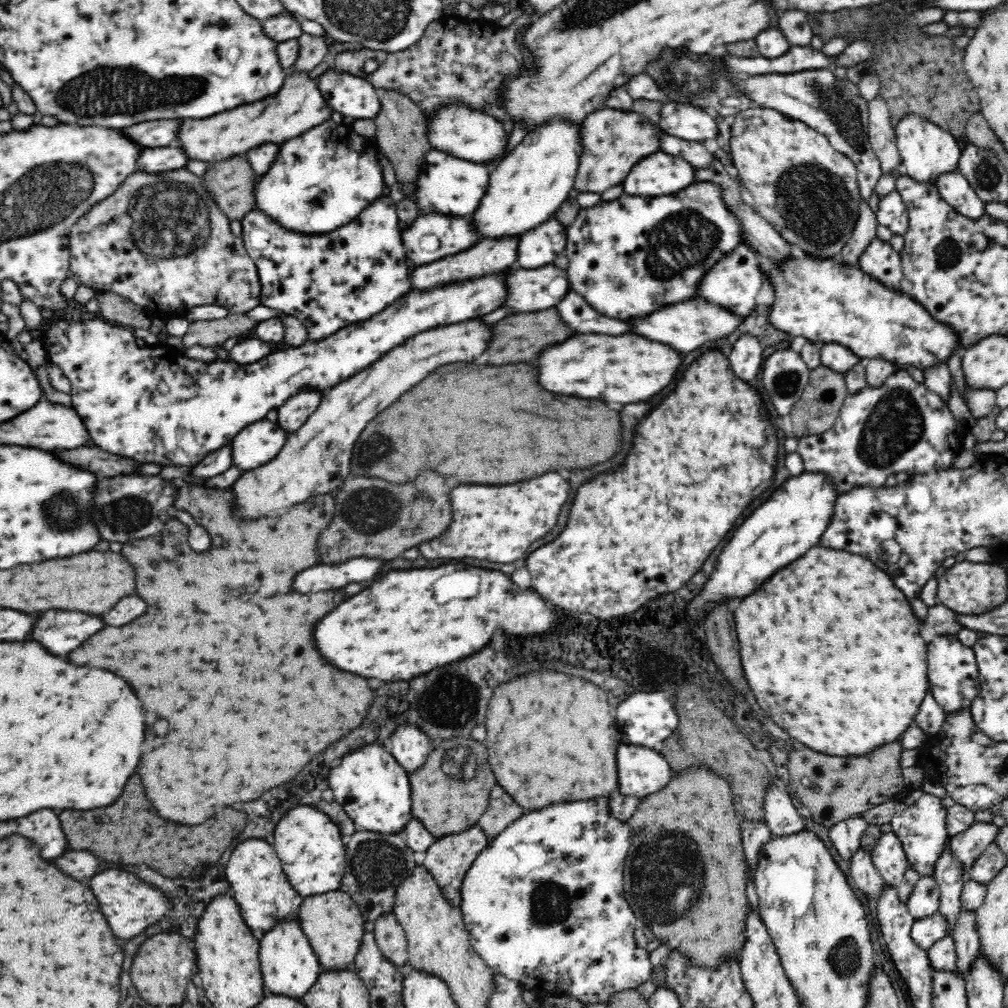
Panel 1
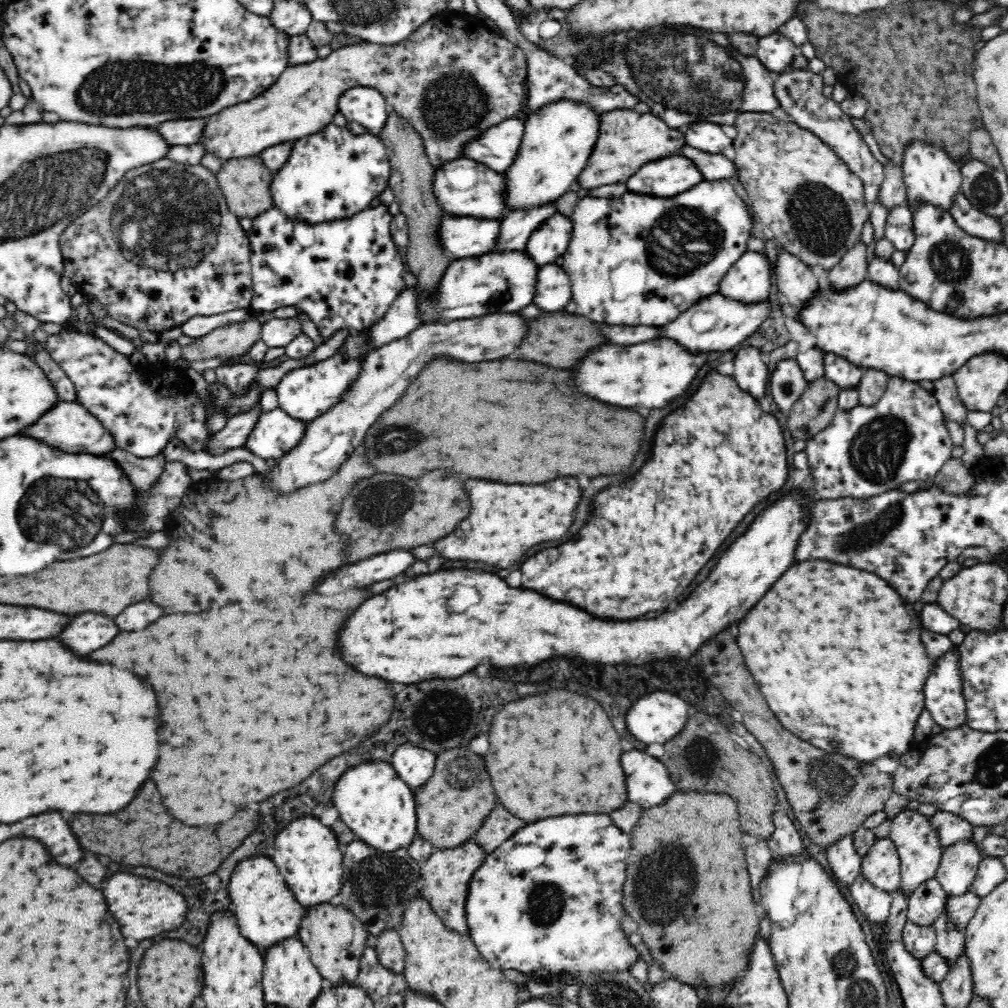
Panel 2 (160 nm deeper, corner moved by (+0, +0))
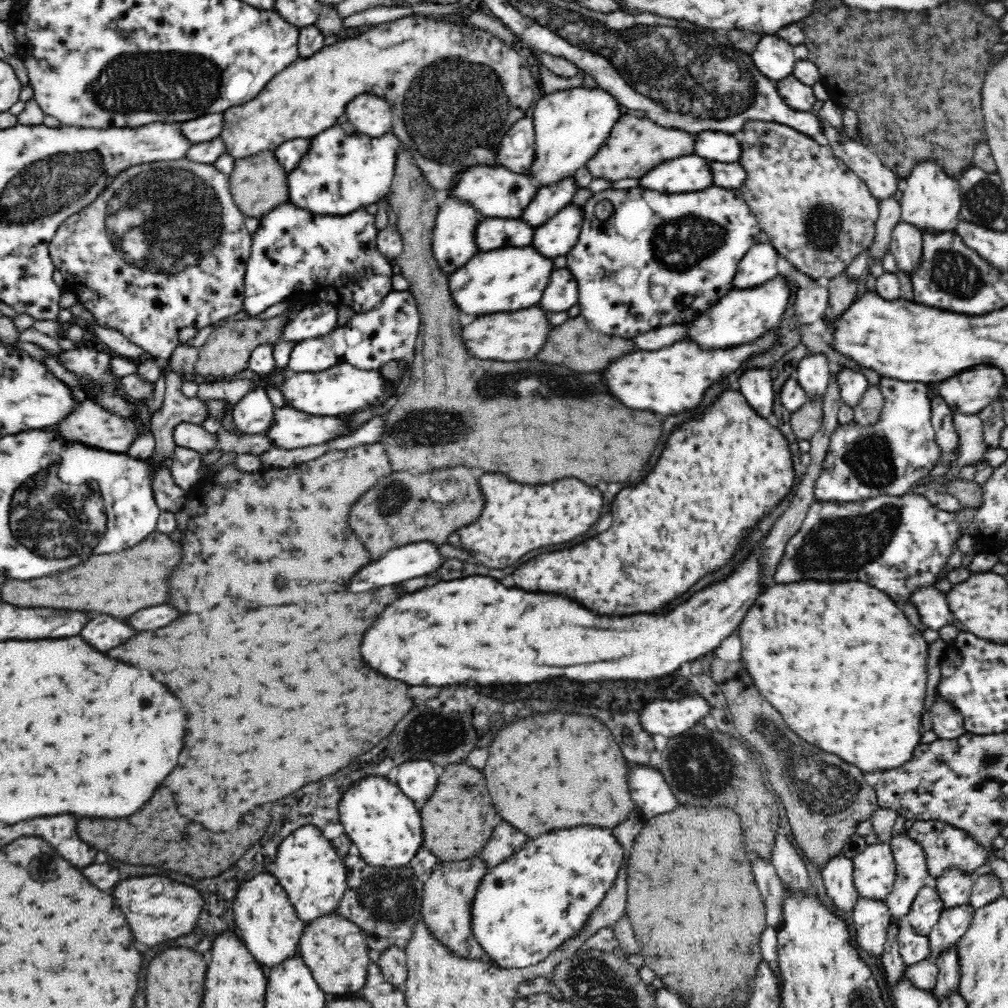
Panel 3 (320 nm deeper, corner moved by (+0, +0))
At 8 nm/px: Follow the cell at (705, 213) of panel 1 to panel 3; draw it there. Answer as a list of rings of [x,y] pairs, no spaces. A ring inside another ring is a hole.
[[[710,186],[702,192],[688,192],[688,194],[660,194],[656,190],[644,190],[644,188],[630,188],[630,190],[604,190],[600,194],[594,194],[590,202],[584,206],[584,224],[579,234],[576,246],[565,254],[567,269],[572,271],[578,285],[578,306],[581,308],[581,316],[588,321],[590,329],[604,335],[622,336],[622,338],[634,338],[640,336],[652,328],[670,326],[672,322],[690,322],[690,320],[668,320],[668,318],[696,318],[711,309],[728,291],[731,291],[733,280],[738,270],[740,259],[748,252],[748,249],[756,242],[756,233],[760,231],[760,225],[752,214],[751,207],[744,201],[742,192],[738,190],[724,190],[718,186]],[[600,200],[608,200],[614,208],[612,216],[608,220],[596,220],[596,204]]]

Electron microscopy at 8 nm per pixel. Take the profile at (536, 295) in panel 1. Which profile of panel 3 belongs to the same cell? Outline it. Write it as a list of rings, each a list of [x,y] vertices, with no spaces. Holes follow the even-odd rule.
[[[567,267],[554,269],[550,282],[541,298],[543,309],[550,312],[568,312],[578,302],[579,292],[576,279]]]

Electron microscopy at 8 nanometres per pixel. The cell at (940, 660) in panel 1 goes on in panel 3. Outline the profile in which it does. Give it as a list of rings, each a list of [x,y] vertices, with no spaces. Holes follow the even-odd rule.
[[[944,699],[935,700],[930,716],[938,739],[952,740],[966,733],[961,714]]]

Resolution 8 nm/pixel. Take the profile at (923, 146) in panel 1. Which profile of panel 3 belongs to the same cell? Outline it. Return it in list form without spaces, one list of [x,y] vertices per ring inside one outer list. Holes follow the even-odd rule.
[[[935,162],[916,165],[904,178],[901,203],[901,221],[916,226],[924,233],[956,233],[961,209],[961,189],[959,182],[952,179]]]

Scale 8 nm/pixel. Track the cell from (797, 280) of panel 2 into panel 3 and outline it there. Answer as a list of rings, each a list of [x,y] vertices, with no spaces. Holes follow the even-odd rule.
[[[819,285],[811,290],[800,287],[795,302],[794,323],[809,325],[822,319],[828,308],[829,296],[830,291]]]

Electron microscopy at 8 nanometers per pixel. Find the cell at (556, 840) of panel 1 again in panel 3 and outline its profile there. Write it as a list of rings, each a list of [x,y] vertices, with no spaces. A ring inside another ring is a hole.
[[[604,828],[558,830],[530,840],[506,862],[488,868],[472,903],[471,929],[489,962],[503,969],[521,969],[546,960],[582,928],[592,910],[602,902],[618,876],[625,851],[610,830]]]

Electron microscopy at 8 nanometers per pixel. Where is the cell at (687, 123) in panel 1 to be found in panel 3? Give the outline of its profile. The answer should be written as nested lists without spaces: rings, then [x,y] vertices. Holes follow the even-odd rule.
[[[700,132],[696,136],[696,154],[714,162],[738,162],[741,142],[724,132]]]

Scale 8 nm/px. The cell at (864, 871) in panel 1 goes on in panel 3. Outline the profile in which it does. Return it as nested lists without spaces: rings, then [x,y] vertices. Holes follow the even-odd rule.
[[[859,897],[851,914],[857,948],[880,959],[891,925],[888,907],[884,905],[884,901]]]

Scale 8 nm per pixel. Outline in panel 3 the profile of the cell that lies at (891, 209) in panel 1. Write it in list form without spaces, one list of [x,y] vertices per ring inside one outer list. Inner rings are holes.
[[[900,221],[892,231],[891,254],[898,272],[911,277],[920,266],[923,255],[923,234],[916,226]]]

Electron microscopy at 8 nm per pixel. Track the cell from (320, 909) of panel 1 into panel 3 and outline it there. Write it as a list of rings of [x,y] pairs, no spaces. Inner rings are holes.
[[[337,912],[327,914],[305,925],[299,940],[298,954],[310,969],[314,981],[327,994],[328,1000],[356,998],[362,995],[370,948],[364,931]]]

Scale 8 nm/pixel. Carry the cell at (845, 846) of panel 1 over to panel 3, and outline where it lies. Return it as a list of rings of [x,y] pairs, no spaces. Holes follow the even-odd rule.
[[[839,853],[820,870],[828,898],[840,912],[852,912],[859,899],[852,881],[853,861]]]

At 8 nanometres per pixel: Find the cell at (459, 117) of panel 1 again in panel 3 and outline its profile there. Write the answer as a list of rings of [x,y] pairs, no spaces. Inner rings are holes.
[[[529,115],[516,122],[502,138],[497,150],[497,164],[518,174],[531,174],[535,154],[534,120]]]

